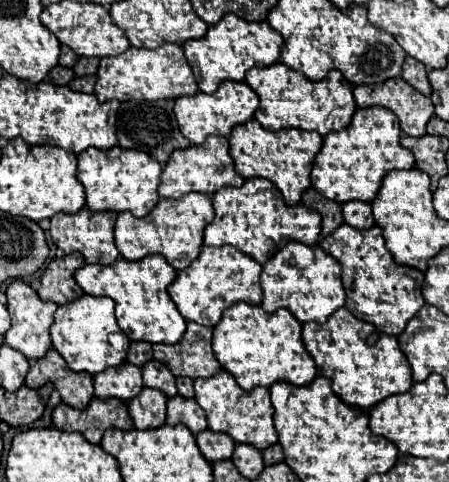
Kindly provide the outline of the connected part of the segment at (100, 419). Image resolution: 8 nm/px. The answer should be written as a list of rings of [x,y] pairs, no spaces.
[[[91,399],[87,409],[79,411],[65,403],[59,403],[53,411],[53,423],[61,431],[77,431],[93,445],[99,445],[103,433],[111,427],[115,429],[133,429],[133,421],[129,417],[127,405],[117,399],[101,401]]]

